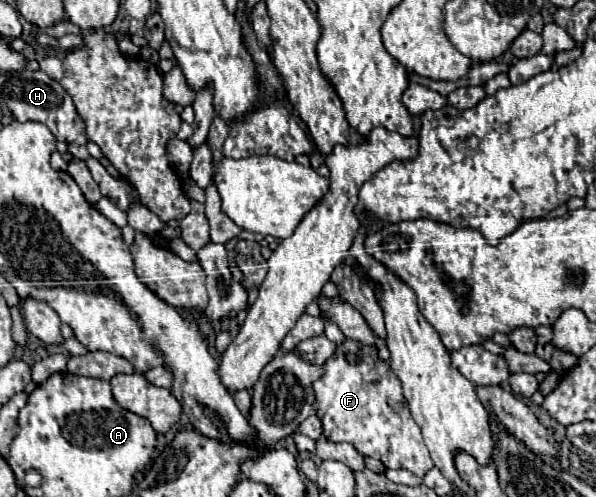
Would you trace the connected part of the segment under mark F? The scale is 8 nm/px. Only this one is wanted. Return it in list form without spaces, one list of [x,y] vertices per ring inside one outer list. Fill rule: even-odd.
[[[345,340],[335,354],[323,364],[323,376],[313,382],[317,416],[323,424],[323,436],[329,442],[349,442],[363,456],[381,460],[387,468],[409,470],[425,476],[433,468],[433,460],[423,442],[421,430],[411,418],[407,400],[403,398],[401,382],[387,362],[377,358],[377,350],[355,340]],[[377,372],[377,382],[367,382],[365,374]]]

